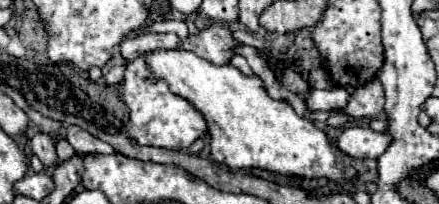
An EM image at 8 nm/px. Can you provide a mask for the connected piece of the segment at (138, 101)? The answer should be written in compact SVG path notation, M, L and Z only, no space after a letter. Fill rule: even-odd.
M147 55L137 57L125 69L123 101L129 107L127 133L139 145L153 145L163 149L187 149L195 139L205 135L207 123L203 121L203 115L197 109L193 109L189 101L183 101L183 97L175 97L167 89L165 81L155 81L151 69L147 67L145 57Z

